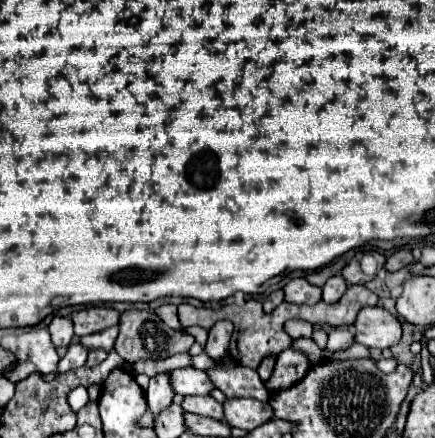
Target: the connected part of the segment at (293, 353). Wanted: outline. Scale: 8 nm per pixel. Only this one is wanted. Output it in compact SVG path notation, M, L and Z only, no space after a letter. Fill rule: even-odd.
M286 348L278 354L274 374L266 382L266 388L270 392L286 390L292 384L296 384L298 380L302 380L302 376L310 370L310 366L312 366L312 362L304 352L300 352L296 348Z

